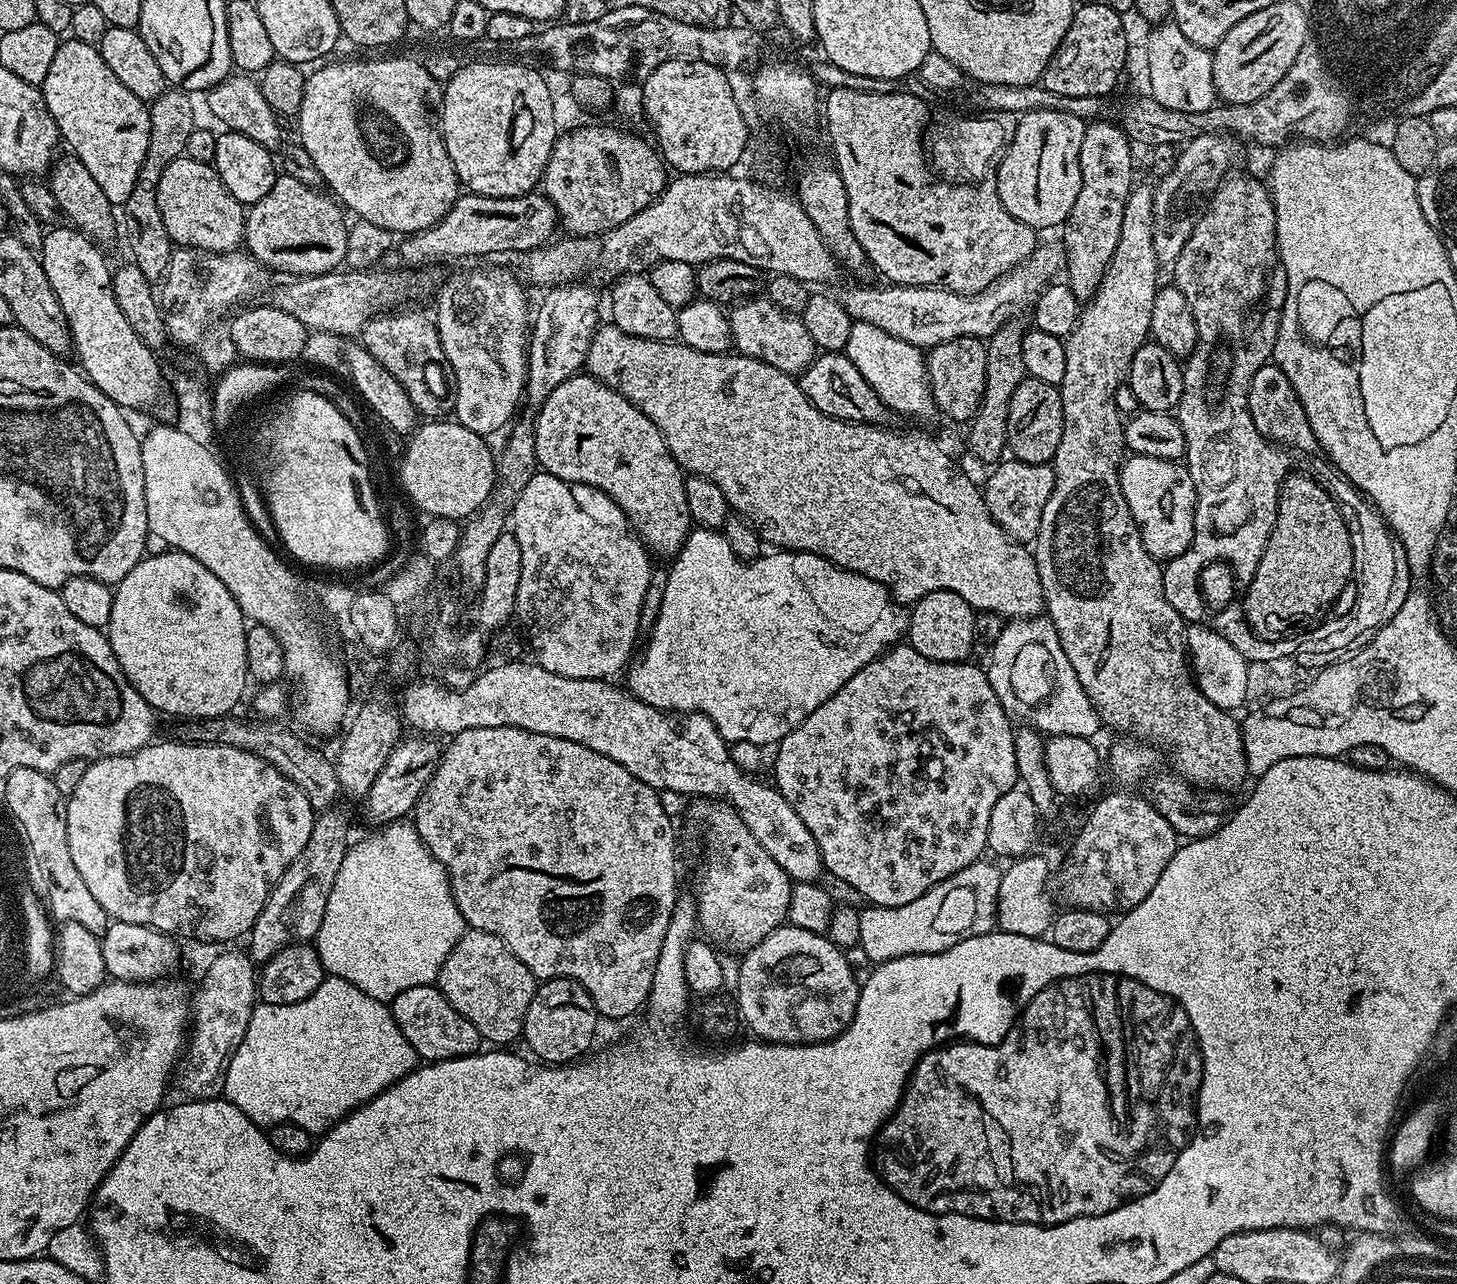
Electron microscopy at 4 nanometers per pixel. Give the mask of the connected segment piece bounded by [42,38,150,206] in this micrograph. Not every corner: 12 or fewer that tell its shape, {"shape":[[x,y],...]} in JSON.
{"shape":[[68,38],[48,112],[113,206],[138,182],[149,105]]}

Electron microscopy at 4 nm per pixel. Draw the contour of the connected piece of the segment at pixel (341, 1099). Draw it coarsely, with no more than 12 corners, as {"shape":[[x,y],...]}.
{"shape":[[325,975],[260,1002],[223,1095],[323,1134],[417,1066],[385,1001]]}

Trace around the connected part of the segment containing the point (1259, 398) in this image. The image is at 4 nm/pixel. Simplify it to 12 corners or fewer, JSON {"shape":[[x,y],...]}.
{"shape":[[1275,362],[1253,371],[1248,409],[1258,434],[1296,454],[1318,438]]}

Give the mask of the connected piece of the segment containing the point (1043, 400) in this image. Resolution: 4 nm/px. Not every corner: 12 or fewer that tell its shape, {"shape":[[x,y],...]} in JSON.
{"shape":[[1025,378],[1010,398],[1007,451],[1046,464],[1062,442],[1062,398]]}

